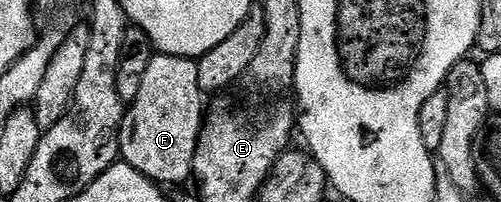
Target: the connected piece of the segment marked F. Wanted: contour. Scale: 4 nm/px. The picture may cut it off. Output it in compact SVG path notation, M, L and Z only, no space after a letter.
M155 54L148 62L148 71L144 73L144 82L140 82L140 94L122 113L120 126L121 159L140 174L147 176L159 186L166 184L182 184L191 179L194 171L194 155L198 149L198 139L204 123L204 104L202 108L202 92L198 75L198 60L189 56L163 56Z

